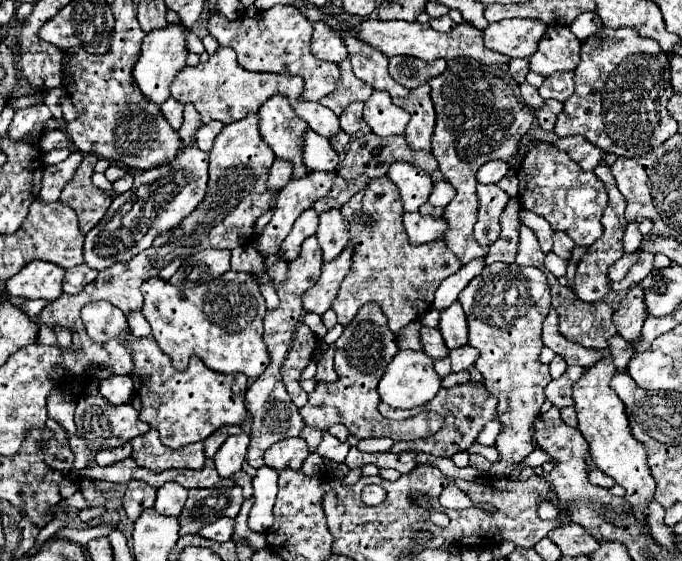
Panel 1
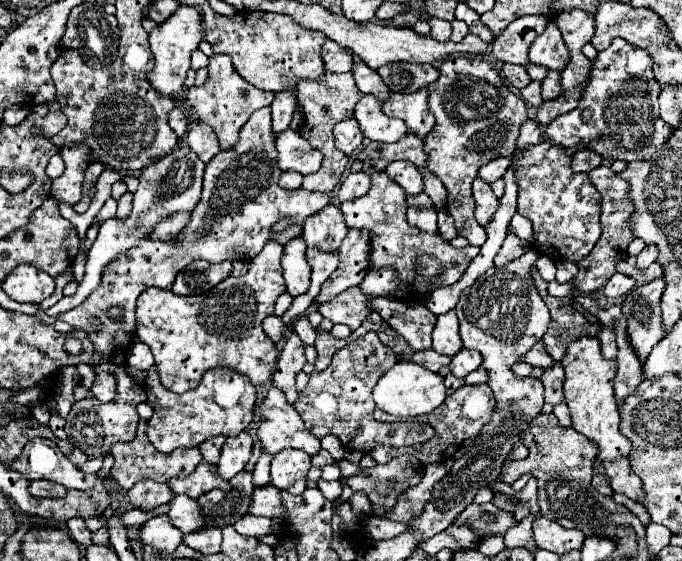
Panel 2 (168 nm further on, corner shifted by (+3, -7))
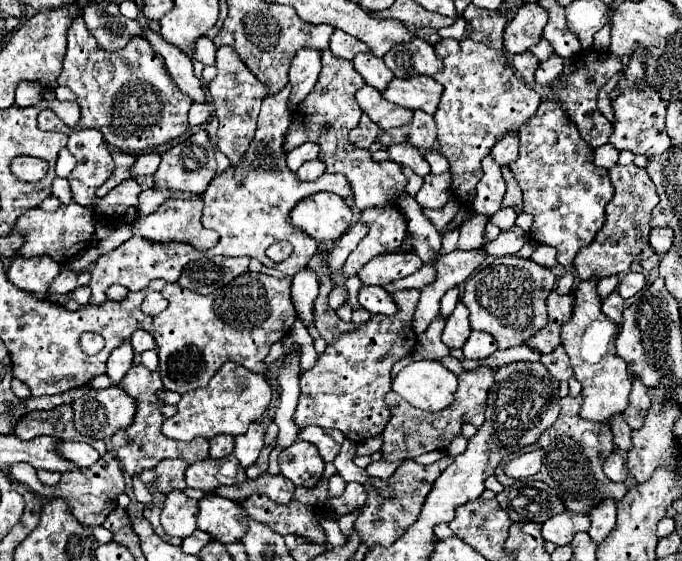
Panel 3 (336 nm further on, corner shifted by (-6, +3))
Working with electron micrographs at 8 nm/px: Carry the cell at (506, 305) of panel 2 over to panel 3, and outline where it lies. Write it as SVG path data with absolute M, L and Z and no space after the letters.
M502 256L490 258L468 278L462 302L470 310L472 330L488 332L496 338L498 348L506 350L518 344L524 344L532 334L542 330L548 324L546 298L556 284L552 270L524 260L520 256Z

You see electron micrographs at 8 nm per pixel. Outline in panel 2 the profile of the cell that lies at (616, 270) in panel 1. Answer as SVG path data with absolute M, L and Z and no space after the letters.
M617 272L617 274L605 284L603 294L609 296L609 298L619 298L619 296L625 296L627 292L631 292L633 288L635 288L635 280Z

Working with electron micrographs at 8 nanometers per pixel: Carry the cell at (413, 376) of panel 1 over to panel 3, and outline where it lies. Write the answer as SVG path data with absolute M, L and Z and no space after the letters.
M436 360L410 362L392 380L392 392L400 394L414 408L428 412L450 406L456 386L456 376Z

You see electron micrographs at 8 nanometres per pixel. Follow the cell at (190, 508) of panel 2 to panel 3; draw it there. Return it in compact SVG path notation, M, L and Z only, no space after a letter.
M208 494L198 500L198 528L208 532L222 544L238 542L248 530L248 514L244 508L228 502L218 494Z

